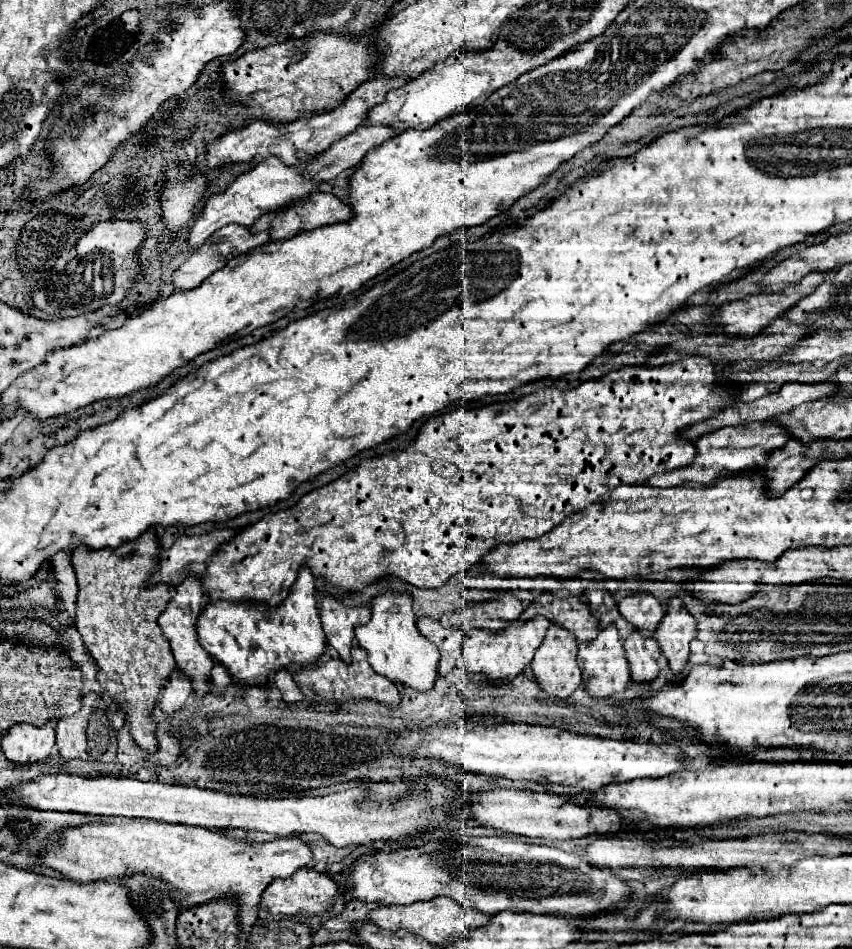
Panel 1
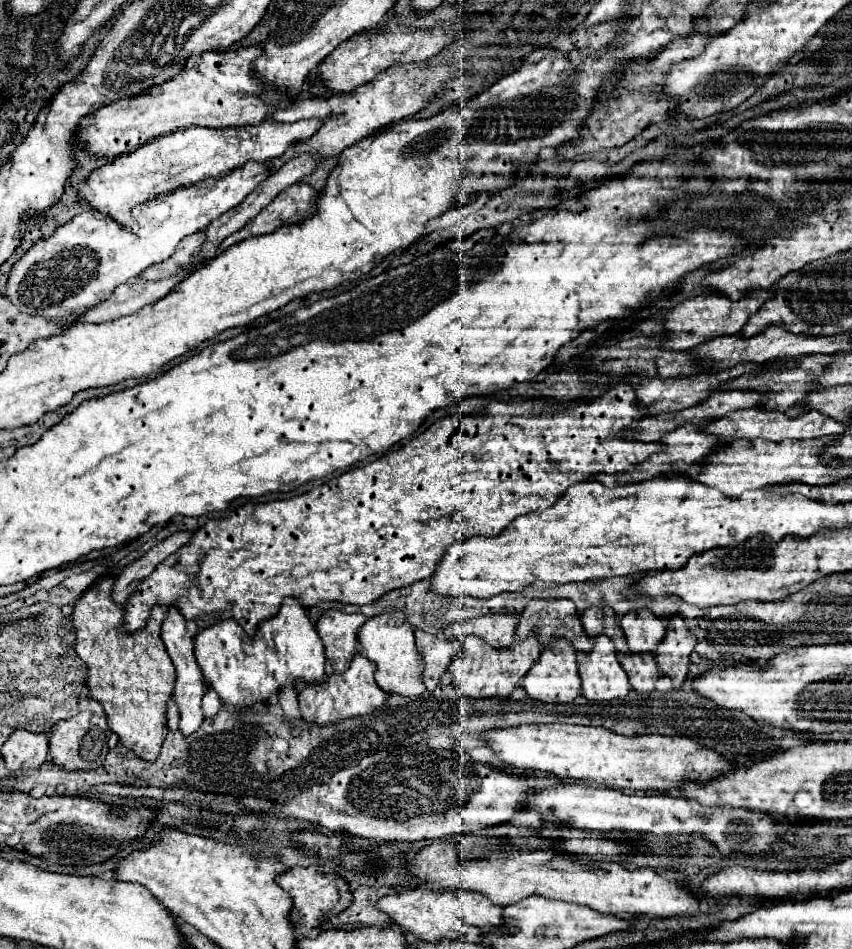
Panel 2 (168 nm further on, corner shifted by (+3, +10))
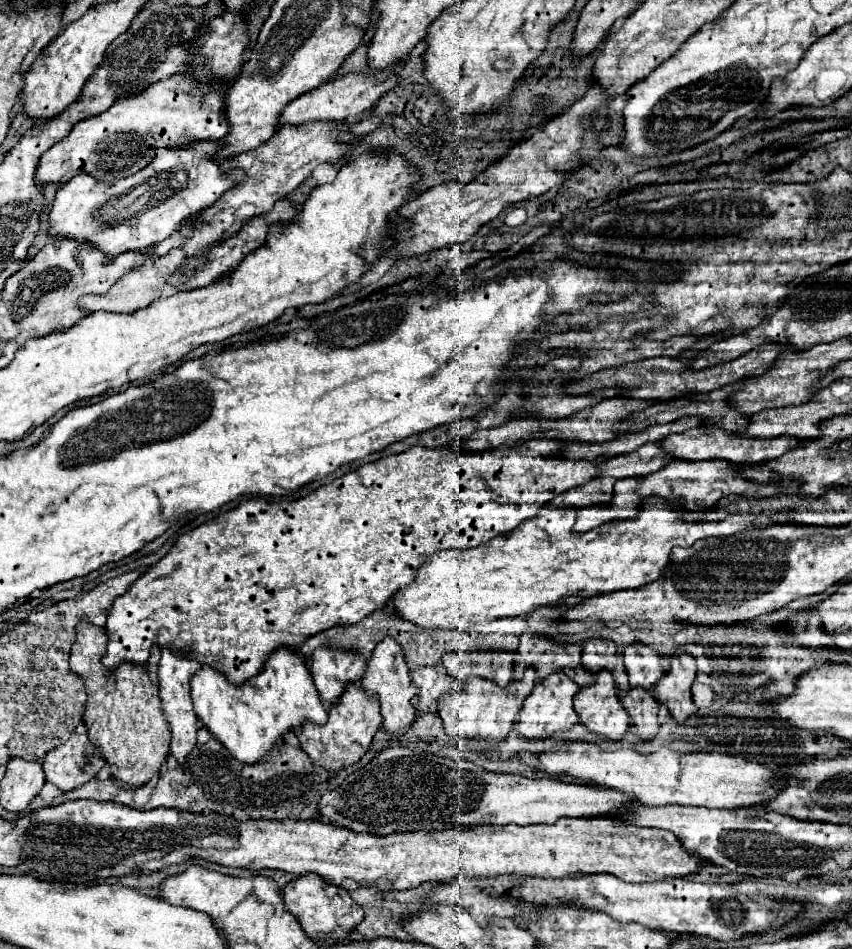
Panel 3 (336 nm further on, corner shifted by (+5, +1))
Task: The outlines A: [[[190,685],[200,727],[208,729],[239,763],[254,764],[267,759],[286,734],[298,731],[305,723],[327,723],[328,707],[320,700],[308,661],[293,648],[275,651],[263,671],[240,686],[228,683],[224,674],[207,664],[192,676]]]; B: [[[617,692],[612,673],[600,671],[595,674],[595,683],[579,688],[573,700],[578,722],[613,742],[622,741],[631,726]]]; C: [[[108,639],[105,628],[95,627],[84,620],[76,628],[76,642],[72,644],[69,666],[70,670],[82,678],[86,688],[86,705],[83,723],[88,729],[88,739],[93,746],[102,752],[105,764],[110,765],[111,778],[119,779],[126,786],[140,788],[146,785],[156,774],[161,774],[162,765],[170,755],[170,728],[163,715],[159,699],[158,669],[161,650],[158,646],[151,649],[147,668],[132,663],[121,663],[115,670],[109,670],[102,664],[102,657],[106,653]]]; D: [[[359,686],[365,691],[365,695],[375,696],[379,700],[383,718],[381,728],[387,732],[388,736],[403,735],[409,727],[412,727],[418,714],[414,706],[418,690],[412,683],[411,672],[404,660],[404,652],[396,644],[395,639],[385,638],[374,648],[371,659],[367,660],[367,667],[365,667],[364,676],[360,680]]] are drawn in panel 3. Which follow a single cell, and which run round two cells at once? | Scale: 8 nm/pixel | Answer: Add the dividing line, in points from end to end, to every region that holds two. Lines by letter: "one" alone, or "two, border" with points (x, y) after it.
A: one
B: one
C: one
D: one

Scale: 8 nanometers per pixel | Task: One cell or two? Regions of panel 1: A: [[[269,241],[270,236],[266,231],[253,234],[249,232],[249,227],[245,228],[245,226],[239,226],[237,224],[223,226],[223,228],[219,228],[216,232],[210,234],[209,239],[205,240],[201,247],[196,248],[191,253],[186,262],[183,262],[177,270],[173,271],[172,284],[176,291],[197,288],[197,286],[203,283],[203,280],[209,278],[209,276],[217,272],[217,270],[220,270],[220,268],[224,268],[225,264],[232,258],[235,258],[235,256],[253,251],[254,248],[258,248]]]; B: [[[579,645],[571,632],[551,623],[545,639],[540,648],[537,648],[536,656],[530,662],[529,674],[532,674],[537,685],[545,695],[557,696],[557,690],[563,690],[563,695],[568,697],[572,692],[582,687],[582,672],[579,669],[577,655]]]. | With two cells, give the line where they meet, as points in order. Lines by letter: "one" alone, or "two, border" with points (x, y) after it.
A: one
B: one

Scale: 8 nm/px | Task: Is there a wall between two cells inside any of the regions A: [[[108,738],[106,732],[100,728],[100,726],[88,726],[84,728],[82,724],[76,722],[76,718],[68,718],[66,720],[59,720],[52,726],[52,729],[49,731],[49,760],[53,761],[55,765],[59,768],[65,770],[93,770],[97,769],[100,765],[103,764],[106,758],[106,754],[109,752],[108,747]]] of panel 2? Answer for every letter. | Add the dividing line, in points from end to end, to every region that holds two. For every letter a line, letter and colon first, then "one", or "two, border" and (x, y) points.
A: one

